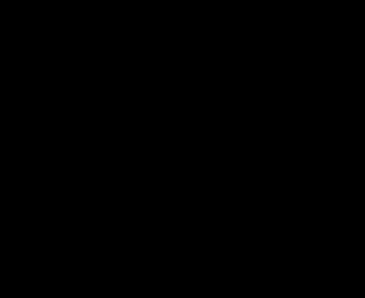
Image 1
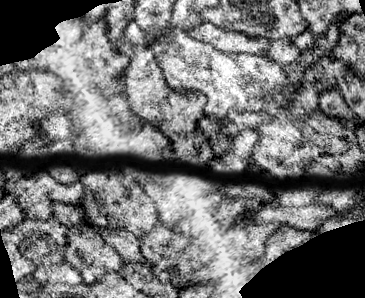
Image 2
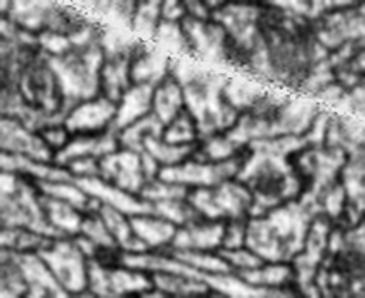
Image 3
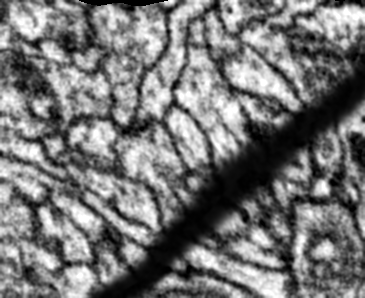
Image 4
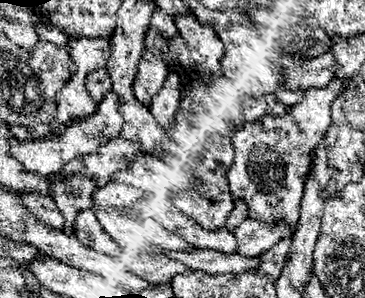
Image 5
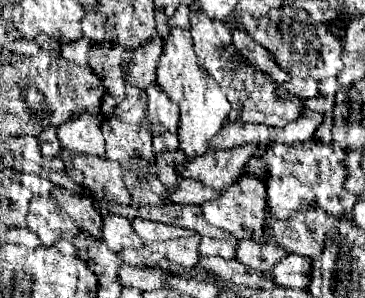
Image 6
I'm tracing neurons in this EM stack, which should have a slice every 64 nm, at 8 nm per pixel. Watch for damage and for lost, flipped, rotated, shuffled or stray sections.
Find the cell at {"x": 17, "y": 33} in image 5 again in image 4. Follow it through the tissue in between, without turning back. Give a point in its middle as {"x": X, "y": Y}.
{"x": 50, "y": 50}

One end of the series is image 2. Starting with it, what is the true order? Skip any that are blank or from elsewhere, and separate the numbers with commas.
2, 6, 4, 3, 5

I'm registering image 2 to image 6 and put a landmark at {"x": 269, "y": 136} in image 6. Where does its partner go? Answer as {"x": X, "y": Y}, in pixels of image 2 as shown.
{"x": 255, "y": 117}

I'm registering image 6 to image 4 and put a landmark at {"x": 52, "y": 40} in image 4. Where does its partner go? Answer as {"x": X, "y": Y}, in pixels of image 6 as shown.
{"x": 44, "y": 31}

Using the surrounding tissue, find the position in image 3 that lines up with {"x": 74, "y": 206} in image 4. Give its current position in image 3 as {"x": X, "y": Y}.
{"x": 72, "y": 194}

